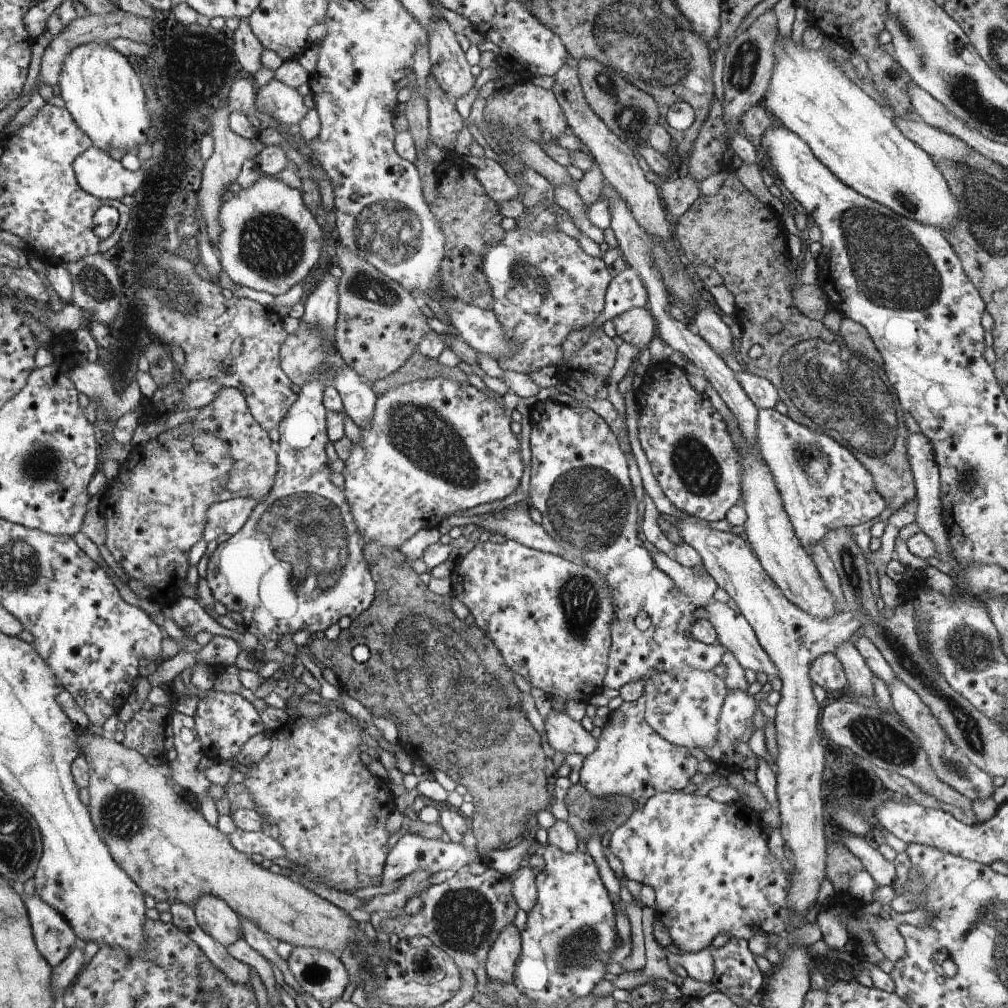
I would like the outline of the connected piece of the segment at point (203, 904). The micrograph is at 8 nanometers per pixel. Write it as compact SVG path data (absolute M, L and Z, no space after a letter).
M203 895L193 911L200 928L226 948L243 936L240 915L225 900Z

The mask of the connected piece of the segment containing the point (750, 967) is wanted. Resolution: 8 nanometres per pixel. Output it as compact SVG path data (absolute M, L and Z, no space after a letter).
M732 937L724 946L713 948L711 955L715 966L711 983L724 994L750 1002L764 984L764 973L748 949L748 941Z

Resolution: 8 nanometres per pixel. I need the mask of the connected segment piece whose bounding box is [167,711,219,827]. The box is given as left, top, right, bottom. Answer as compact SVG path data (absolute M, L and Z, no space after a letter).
M174 711L171 720L174 748L177 758L168 762L171 777L179 786L186 786L195 794L206 821L217 827L218 811L216 801L209 795L212 785L203 772L197 770L197 764L204 755L195 727L194 717Z

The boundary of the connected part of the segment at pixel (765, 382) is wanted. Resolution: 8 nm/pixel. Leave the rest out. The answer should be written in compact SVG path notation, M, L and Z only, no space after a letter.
M743 371L734 372L736 380L759 409L771 409L778 404L778 386L769 379Z

